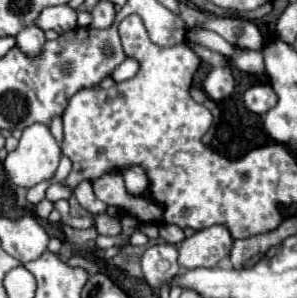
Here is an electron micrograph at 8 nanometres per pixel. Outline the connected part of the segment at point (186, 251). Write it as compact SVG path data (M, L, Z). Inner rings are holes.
M212 225L208 229L196 231L192 237L184 239L178 245L180 257L178 263L184 269L198 269L198 267L214 267L224 257L228 257L232 247L232 237L226 227Z

